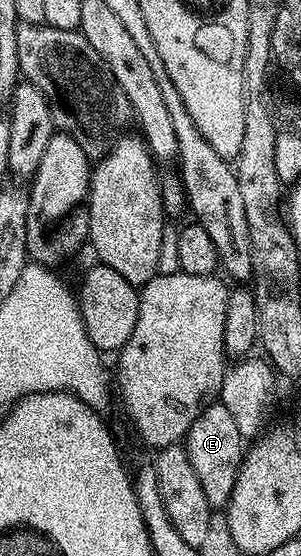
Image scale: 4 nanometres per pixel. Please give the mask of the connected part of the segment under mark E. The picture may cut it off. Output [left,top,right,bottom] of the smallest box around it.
[185,400,245,511]

